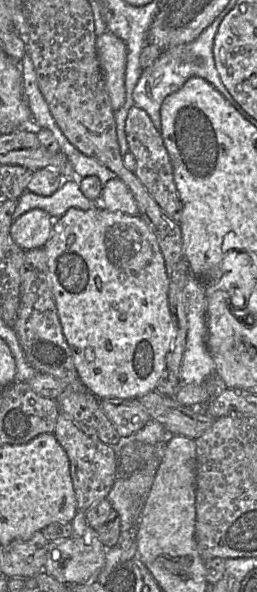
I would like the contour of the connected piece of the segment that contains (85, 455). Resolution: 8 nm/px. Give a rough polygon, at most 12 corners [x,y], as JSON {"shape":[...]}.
{"shape":[[61,412],[53,434],[69,458],[77,509],[107,498],[117,448]]}

